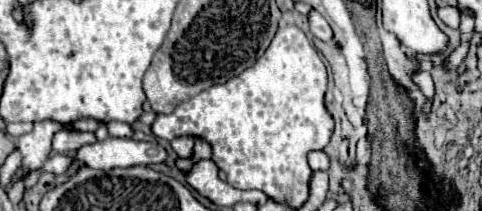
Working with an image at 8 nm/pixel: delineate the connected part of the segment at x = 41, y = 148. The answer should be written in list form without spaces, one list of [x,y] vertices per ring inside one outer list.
[[[39,121],[33,131],[19,137],[17,147],[23,155],[23,171],[39,169],[47,161],[51,153],[51,139],[59,129],[61,125],[57,121]]]

